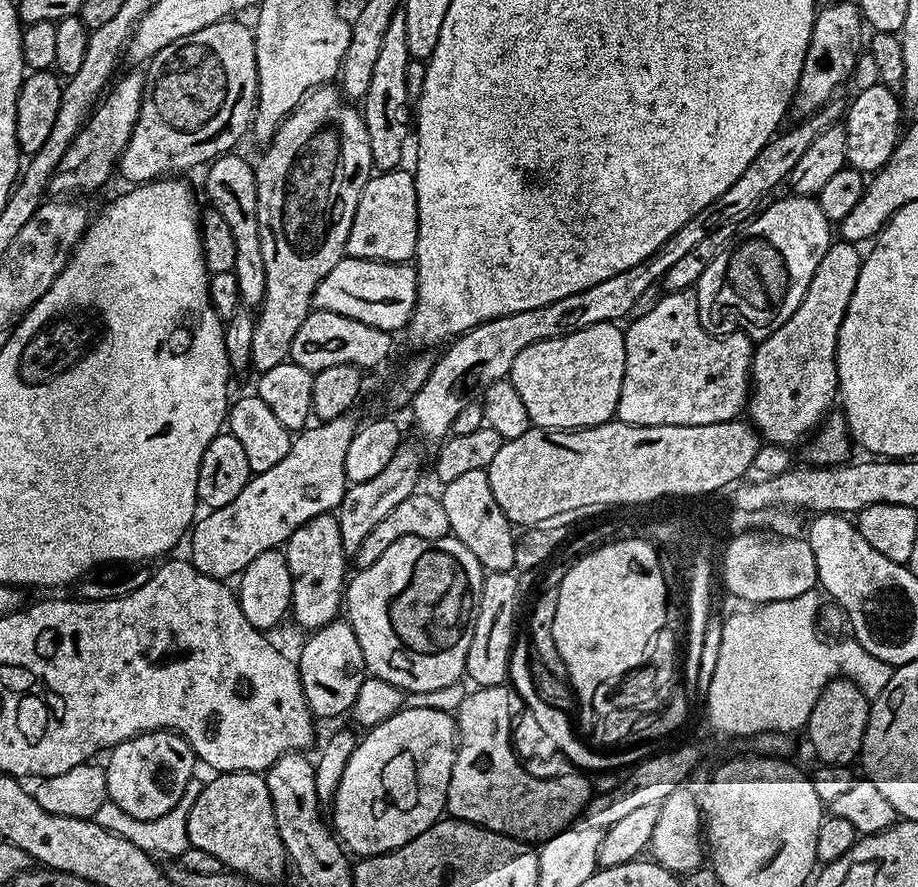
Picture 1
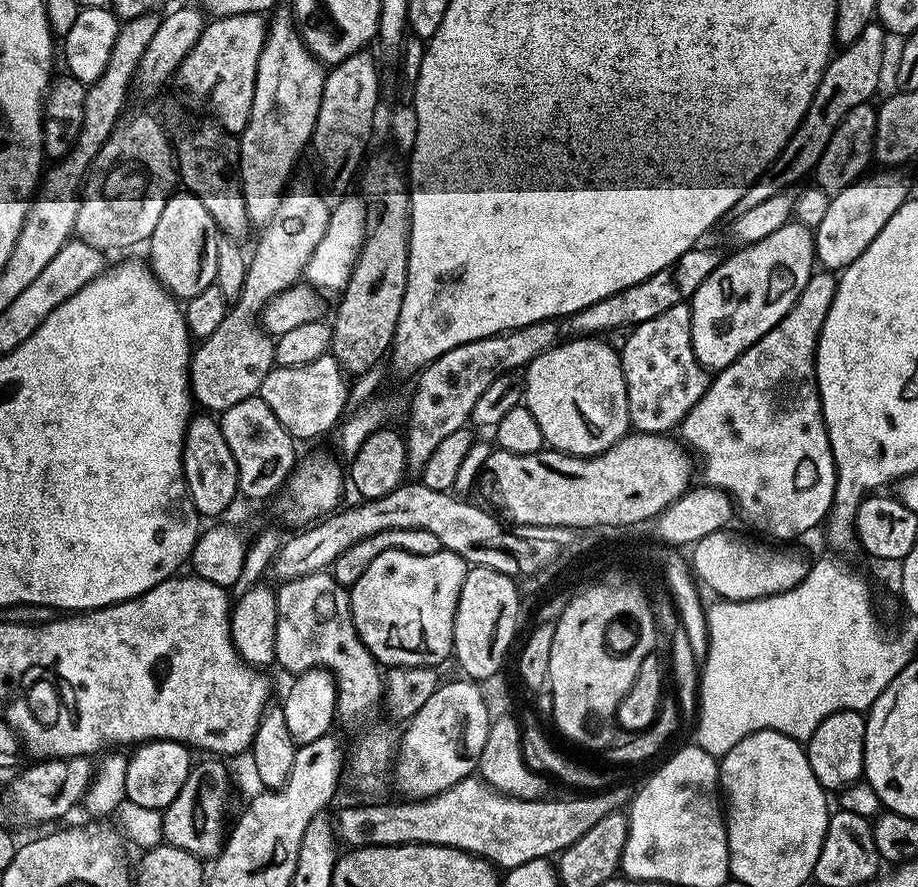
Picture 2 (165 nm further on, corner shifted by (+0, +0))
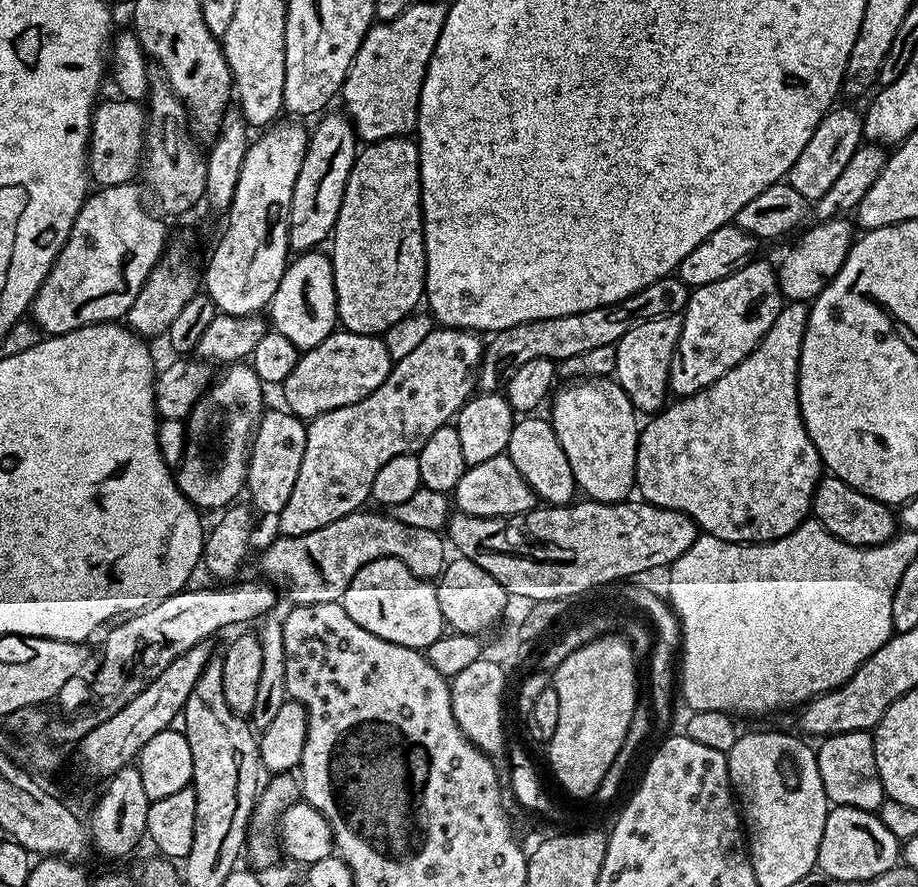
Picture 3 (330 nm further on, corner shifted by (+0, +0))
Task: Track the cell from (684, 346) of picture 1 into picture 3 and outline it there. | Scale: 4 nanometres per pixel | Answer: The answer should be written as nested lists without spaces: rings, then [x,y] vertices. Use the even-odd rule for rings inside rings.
[[[680,316],[654,318],[634,326],[621,340],[617,340],[617,366],[614,379],[630,398],[637,413],[655,414],[665,407],[670,396],[672,362],[677,355],[676,347],[680,341],[682,319]]]

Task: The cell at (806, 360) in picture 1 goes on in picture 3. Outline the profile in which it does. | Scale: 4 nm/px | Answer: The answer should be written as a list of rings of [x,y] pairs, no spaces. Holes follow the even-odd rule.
[[[794,300],[785,303],[781,308],[778,318],[774,318],[774,326],[766,330],[766,334],[760,339],[754,351],[746,354],[742,362],[738,362],[722,378],[718,378],[710,386],[700,389],[693,396],[685,396],[677,399],[677,404],[669,403],[663,410],[655,413],[648,425],[641,427],[636,441],[636,483],[635,487],[647,503],[665,508],[666,510],[678,510],[686,514],[696,523],[701,533],[722,538],[726,542],[735,544],[768,544],[771,540],[782,538],[790,534],[804,520],[809,519],[812,510],[812,495],[816,484],[822,478],[822,465],[820,455],[814,446],[814,442],[808,437],[808,431],[804,425],[804,419],[800,413],[800,399],[798,398],[798,378],[800,377],[800,355],[802,354],[802,342],[808,325],[809,305],[803,300]]]

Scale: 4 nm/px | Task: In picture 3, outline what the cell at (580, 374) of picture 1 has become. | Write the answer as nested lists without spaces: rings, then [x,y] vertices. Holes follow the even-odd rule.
[[[583,379],[551,397],[552,429],[566,450],[577,489],[589,500],[619,504],[629,499],[628,491],[636,483],[638,413],[615,379]]]

